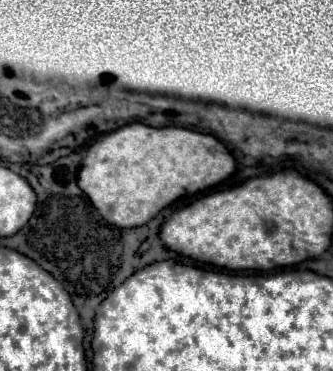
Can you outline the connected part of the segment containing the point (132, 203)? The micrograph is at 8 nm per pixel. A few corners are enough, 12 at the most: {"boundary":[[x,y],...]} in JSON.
{"boundary":[[124,125],[86,153],[78,187],[136,227],[236,171],[212,135]]}

